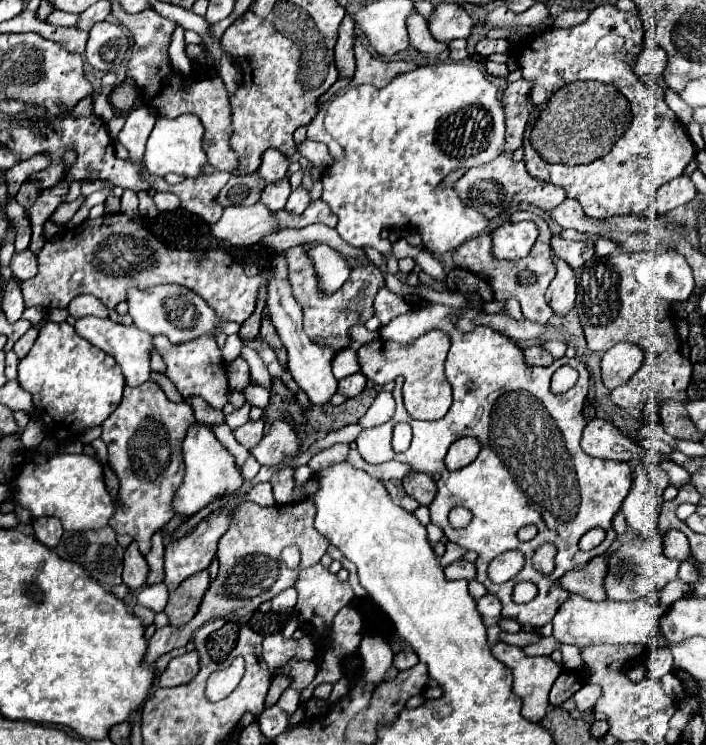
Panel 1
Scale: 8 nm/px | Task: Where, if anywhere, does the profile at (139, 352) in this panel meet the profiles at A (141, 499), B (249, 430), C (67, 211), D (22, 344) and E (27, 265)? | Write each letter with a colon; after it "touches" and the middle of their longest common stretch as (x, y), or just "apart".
A: touches (137, 385)
B: apart
C: apart
D: apart
E: apart

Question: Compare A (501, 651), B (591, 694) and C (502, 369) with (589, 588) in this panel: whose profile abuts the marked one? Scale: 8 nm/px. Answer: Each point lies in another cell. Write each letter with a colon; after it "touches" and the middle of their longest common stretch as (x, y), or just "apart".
A: apart
B: apart
C: touches (572, 570)

